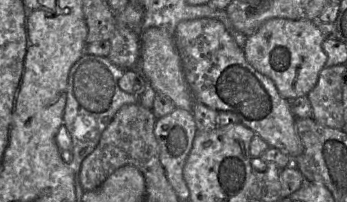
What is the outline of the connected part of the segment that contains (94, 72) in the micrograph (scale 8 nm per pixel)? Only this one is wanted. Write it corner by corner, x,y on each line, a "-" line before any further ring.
86,52
72,66
66,88
66,105
63,114
63,125
60,127
56,141
60,148
62,137
69,141
71,138
71,157
62,158
69,165
75,175
79,174
83,160
96,148
101,134
112,121
116,113
125,105
140,103
152,109
156,92
147,81
141,95
124,92
118,81
125,70
113,64
108,57
91,55

